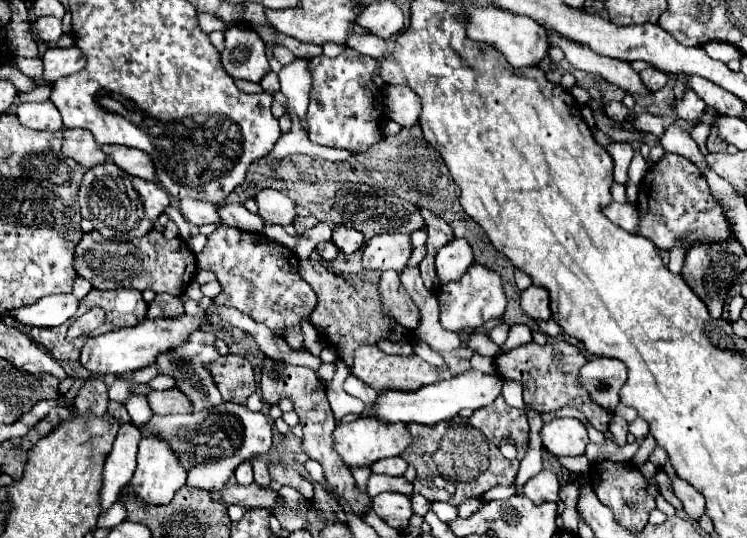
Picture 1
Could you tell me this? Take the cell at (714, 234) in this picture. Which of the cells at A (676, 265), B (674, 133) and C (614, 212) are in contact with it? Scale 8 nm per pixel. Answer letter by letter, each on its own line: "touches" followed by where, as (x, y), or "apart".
A: touches (677, 241)
B: touches (687, 159)
C: touches (638, 217)

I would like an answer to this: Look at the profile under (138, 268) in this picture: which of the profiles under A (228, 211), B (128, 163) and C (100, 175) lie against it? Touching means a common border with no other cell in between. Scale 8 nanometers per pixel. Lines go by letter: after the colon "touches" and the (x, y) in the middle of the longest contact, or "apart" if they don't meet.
A: apart
B: apart
C: touches (121, 237)

